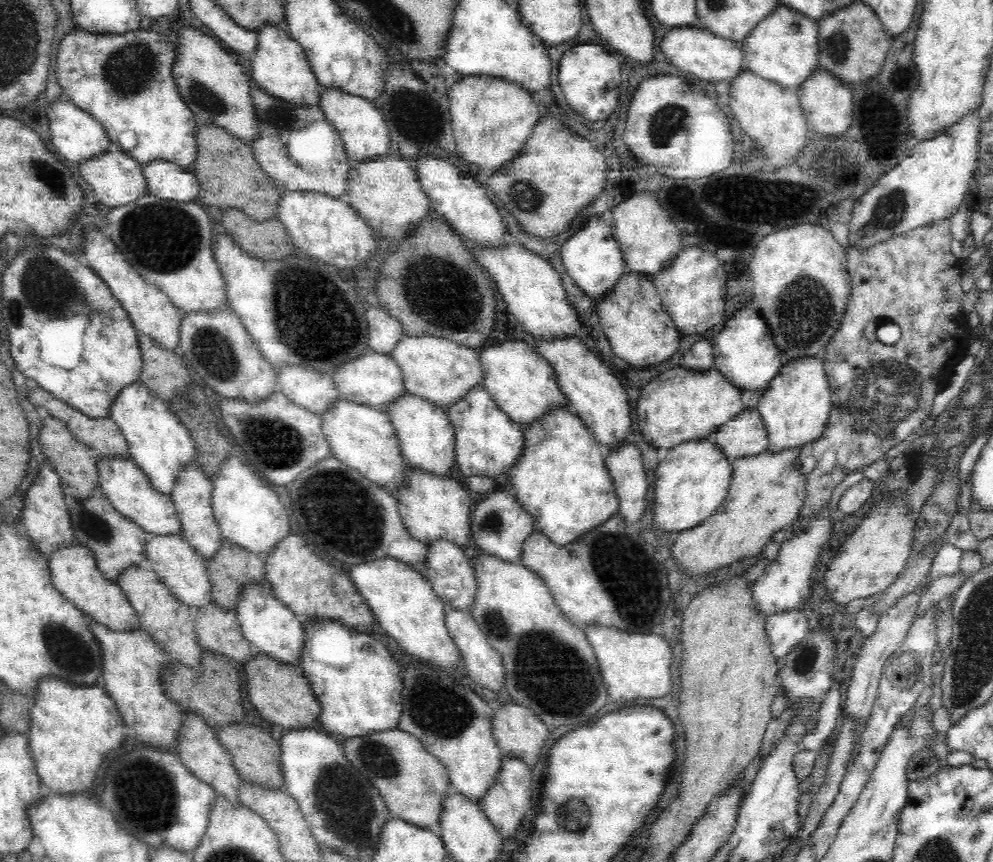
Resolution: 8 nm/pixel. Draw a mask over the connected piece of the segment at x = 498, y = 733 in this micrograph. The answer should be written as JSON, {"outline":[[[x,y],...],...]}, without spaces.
{"outline":[[[504,702],[492,712],[489,723],[493,739],[501,751],[508,751],[528,766],[535,765],[548,730],[532,709]]]}

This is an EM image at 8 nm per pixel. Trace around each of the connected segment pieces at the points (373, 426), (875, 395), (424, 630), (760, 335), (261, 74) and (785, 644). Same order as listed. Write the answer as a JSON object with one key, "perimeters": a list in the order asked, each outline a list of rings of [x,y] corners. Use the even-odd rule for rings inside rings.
{"perimeters":[[[[338,396],[320,414],[321,431],[331,448],[331,454],[360,471],[368,480],[392,490],[403,477],[405,461],[400,454],[395,432],[388,415],[382,409],[368,404],[358,404],[344,396]]],[[[944,217],[942,220],[937,220],[931,225],[920,225],[913,228],[914,230],[908,230],[904,234],[898,234],[898,236],[890,236],[886,238],[884,242],[876,242],[872,246],[868,246],[864,249],[860,249],[857,246],[849,246],[845,249],[847,255],[847,267],[848,274],[850,275],[850,281],[852,281],[850,288],[850,300],[846,304],[846,310],[842,320],[840,320],[840,328],[836,330],[836,334],[830,344],[826,346],[825,352],[821,355],[823,359],[824,372],[826,378],[828,378],[828,384],[830,386],[831,393],[831,412],[828,418],[828,426],[824,430],[824,434],[820,436],[820,440],[813,446],[813,454],[815,458],[815,466],[812,472],[805,475],[805,487],[804,496],[801,500],[800,508],[797,510],[797,519],[807,520],[807,522],[814,522],[814,520],[820,519],[820,516],[828,510],[830,507],[830,496],[834,492],[834,488],[852,472],[864,471],[866,466],[870,466],[872,462],[876,462],[876,459],[882,458],[890,448],[902,444],[904,440],[910,438],[910,434],[916,432],[916,428],[922,426],[924,418],[932,412],[932,403],[936,394],[940,393],[947,386],[947,383],[952,376],[953,369],[958,361],[960,361],[966,355],[966,348],[970,344],[971,336],[968,325],[967,315],[960,316],[962,314],[962,300],[964,299],[964,292],[962,286],[954,286],[954,284],[948,284],[948,286],[912,286],[916,280],[924,280],[924,282],[930,282],[930,280],[942,280],[942,282],[960,282],[963,276],[963,260],[957,258],[950,249],[953,235],[951,234],[950,221],[948,217]],[[894,323],[901,328],[901,337],[893,345],[887,345],[881,343],[876,338],[876,330],[883,324]]],[[[390,556],[376,557],[370,562],[352,564],[344,573],[348,574],[356,591],[364,599],[377,630],[384,630],[388,636],[398,640],[400,648],[408,652],[412,650],[410,654],[424,656],[424,660],[432,660],[432,664],[444,664],[462,670],[460,654],[444,625],[444,604],[430,583],[416,570],[412,570],[411,565]]],[[[753,304],[734,312],[734,316],[726,322],[722,332],[711,342],[713,368],[741,394],[744,392],[764,393],[776,374],[782,370],[780,353],[776,350],[771,334]]],[[[262,23],[256,30],[257,43],[253,50],[254,57],[250,62],[251,78],[263,90],[267,90],[274,99],[282,102],[297,102],[299,106],[320,104],[320,88],[315,74],[311,71],[304,49],[286,30],[280,30],[276,25]]],[[[798,608],[765,619],[764,631],[769,652],[779,665],[784,664],[786,656],[810,634],[808,618]]]]}

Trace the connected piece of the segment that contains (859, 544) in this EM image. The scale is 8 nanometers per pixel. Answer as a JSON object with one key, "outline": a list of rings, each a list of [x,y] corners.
{"outline":[[[900,500],[900,502],[892,502],[892,506],[890,508],[879,508],[880,505],[889,505],[887,504],[876,504],[876,510],[868,511],[863,516],[861,516],[861,524],[857,526],[857,529],[852,532],[852,535],[836,550],[836,554],[832,556],[832,560],[826,564],[826,570],[824,570],[824,588],[826,588],[826,594],[828,594],[828,598],[834,602],[834,604],[838,604],[838,606],[846,606],[853,603],[854,600],[864,600],[864,598],[870,598],[870,596],[874,596],[874,594],[878,594],[889,588],[894,580],[898,578],[900,572],[904,570],[907,561],[910,559],[910,543],[911,543],[911,532],[913,527],[914,515],[908,509],[905,500]]]}

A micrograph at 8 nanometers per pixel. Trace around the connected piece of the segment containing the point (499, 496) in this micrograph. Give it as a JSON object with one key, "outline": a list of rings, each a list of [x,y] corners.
{"outline":[[[492,490],[486,498],[474,504],[469,518],[470,538],[478,550],[500,557],[501,560],[511,563],[520,563],[521,544],[524,539],[535,529],[534,519],[529,512],[515,499],[509,490]]]}

